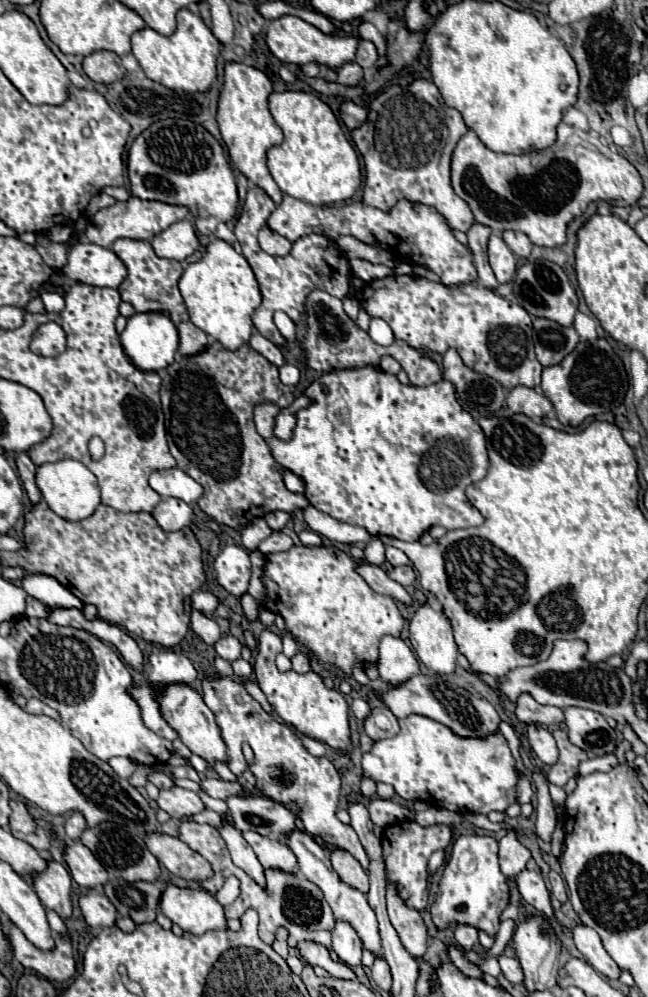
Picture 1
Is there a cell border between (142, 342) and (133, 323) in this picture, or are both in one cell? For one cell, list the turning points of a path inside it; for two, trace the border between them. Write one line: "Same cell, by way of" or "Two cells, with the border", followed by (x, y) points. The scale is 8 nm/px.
Same cell, by way of (137, 335)

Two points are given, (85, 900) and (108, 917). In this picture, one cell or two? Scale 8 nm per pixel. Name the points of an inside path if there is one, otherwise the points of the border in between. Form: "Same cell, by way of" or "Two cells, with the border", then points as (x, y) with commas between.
Same cell, by way of (97, 909)

